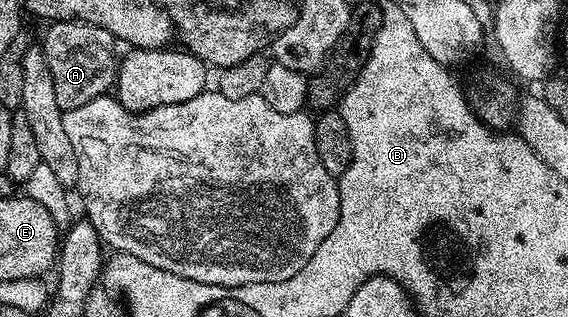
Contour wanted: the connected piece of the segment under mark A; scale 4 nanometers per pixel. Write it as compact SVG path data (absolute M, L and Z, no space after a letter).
M59 21L47 28L41 47L51 69L56 103L63 112L82 107L114 89L119 58L113 55L115 39L111 32L83 21Z

